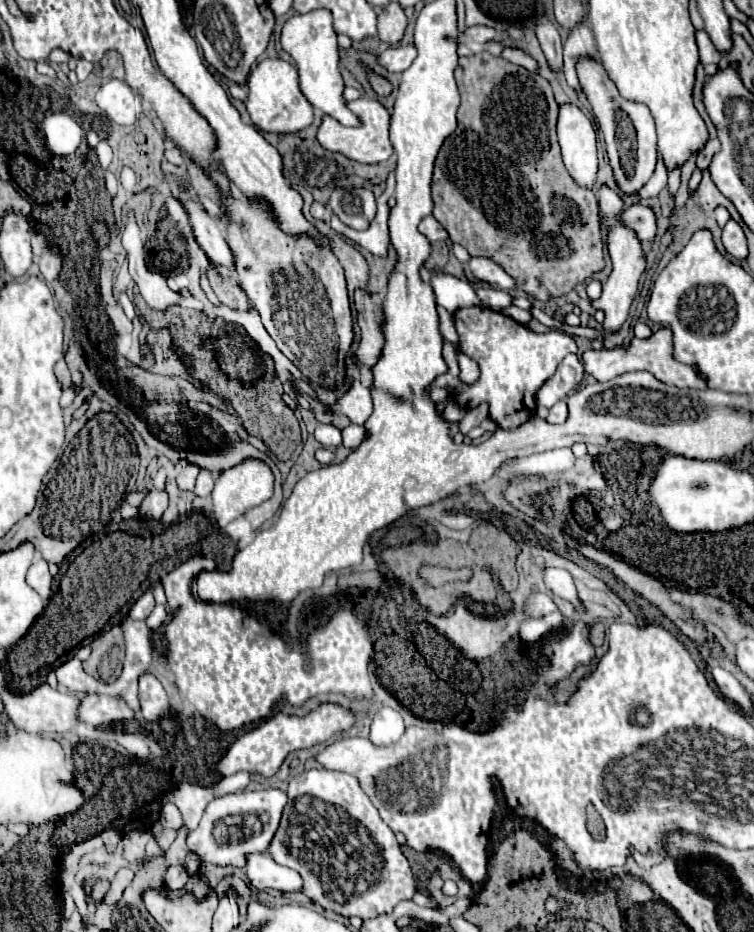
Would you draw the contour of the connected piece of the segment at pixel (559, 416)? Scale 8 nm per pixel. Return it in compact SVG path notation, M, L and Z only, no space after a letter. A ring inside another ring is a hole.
M558 401L552 409L550 409L550 415L548 415L548 423L562 423L566 421L568 417L568 407L566 407L566 401Z

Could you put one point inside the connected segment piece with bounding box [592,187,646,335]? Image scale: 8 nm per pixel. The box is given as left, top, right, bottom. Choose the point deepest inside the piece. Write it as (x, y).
(629, 262)

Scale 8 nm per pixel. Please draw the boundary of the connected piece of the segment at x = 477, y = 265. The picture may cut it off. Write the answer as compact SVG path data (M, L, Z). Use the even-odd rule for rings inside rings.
M472 257L470 263L468 263L472 275L476 279L480 279L482 283L488 283L492 287L498 287L502 291L510 291L514 289L514 279L498 265L494 263L492 259L486 259L486 257Z

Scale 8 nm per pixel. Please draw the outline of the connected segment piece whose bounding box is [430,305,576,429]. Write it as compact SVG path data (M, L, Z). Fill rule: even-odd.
M480 305L456 309L452 319L458 341L444 341L442 357L448 365L448 371L442 377L436 377L430 383L430 389L448 389L456 405L462 405L462 409L474 409L480 403L488 403L488 417L502 429L514 429L530 421L530 417L536 413L538 389L554 375L556 367L566 355L576 353L576 341L572 335L558 329L552 329L548 333L534 333L516 323L512 317ZM460 353L476 361L480 367L480 377L472 385L460 381Z

